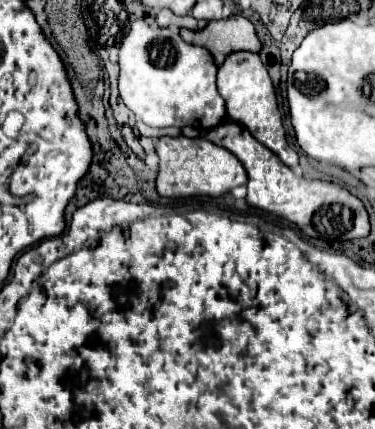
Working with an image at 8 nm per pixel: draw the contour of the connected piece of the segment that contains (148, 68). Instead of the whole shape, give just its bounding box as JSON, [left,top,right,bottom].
[120,20,226,130]

